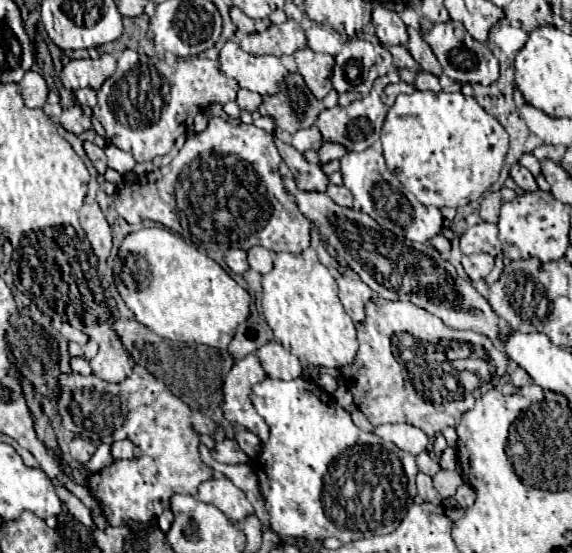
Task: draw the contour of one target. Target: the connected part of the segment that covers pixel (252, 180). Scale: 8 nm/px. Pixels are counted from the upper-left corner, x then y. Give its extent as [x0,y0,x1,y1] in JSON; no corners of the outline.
[122,116,310,254]

